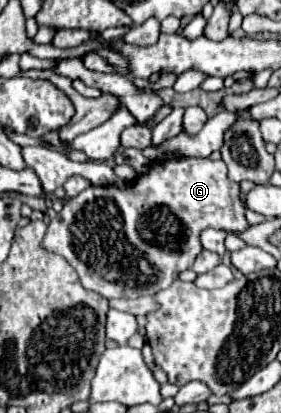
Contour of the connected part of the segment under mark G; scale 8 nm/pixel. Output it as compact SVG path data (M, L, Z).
M168 158L154 160L148 174L140 174L136 180L124 186L90 186L78 196L70 198L64 208L50 220L48 232L42 240L42 248L56 252L68 260L78 272L86 290L94 290L104 298L138 298L156 294L168 288L180 272L188 270L196 256L202 252L200 232L204 228L216 228L224 232L244 232L250 224L244 218L244 206L238 198L238 184L230 182L226 164L208 158Z

